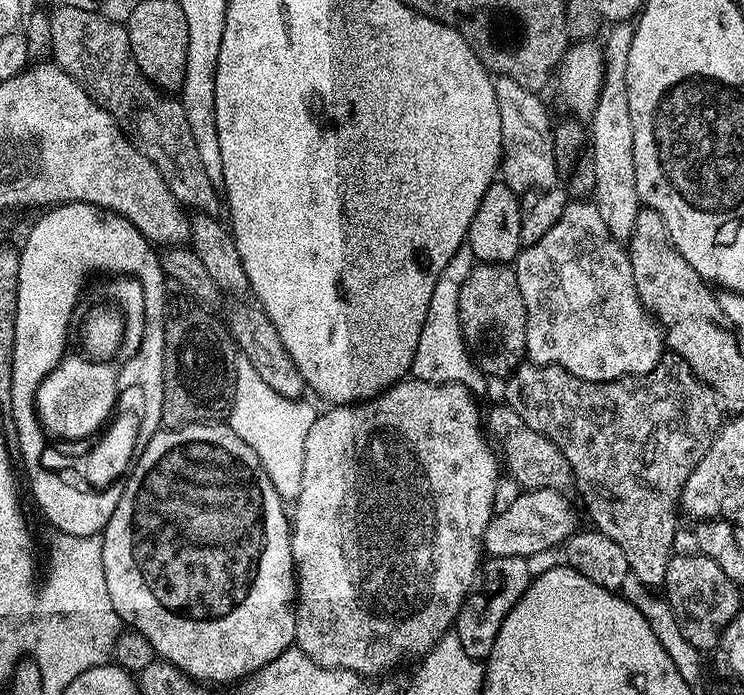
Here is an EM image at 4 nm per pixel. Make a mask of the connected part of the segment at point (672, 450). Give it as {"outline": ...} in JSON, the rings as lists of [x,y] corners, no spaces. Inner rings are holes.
{"outline":[[[665,354],[660,357],[660,361],[657,362],[656,369],[653,372],[647,372],[644,376],[625,376],[622,380],[607,380],[606,382],[583,380],[566,370],[556,368],[553,364],[525,362],[515,368],[504,380],[503,403],[512,408],[514,414],[518,414],[518,418],[522,418],[522,422],[526,426],[530,426],[530,430],[550,438],[550,442],[554,442],[554,446],[558,446],[558,450],[562,450],[562,454],[572,471],[575,487],[577,489],[580,487],[580,496],[584,499],[585,506],[588,507],[588,516],[596,523],[593,524],[595,531],[606,534],[606,538],[614,538],[614,542],[618,542],[618,546],[622,546],[622,554],[627,552],[636,552],[638,554],[638,542],[628,542],[626,524],[622,524],[622,522],[626,522],[626,512],[630,512],[630,514],[638,512],[638,498],[642,498],[642,482],[644,480],[646,482],[672,482],[672,478],[678,476],[672,466],[698,466],[698,462],[704,457],[706,450],[710,450],[718,431],[716,400],[718,404],[718,394],[708,384],[697,378],[696,373],[688,365],[688,361],[675,354]],[[610,514],[612,514],[612,520],[620,522],[618,526],[610,524]]]}

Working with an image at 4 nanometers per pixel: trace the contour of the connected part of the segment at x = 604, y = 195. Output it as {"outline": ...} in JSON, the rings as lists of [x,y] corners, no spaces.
{"outline":[[[616,22],[611,25],[608,37],[602,40],[604,49],[604,81],[602,90],[598,94],[598,106],[590,117],[590,175],[594,189],[594,203],[598,214],[602,214],[602,222],[610,230],[615,240],[627,241],[634,230],[636,216],[642,211],[640,195],[636,189],[636,175],[634,174],[634,126],[630,122],[630,98],[626,86],[626,66],[630,58],[630,42],[634,31],[628,22]]]}

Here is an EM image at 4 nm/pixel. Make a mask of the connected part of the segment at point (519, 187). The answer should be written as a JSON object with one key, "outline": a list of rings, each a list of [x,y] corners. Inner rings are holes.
{"outline":[[[496,76],[496,101],[498,114],[502,118],[502,146],[499,175],[502,183],[517,194],[529,192],[531,188],[555,188],[558,184],[553,129],[548,124],[548,112],[537,93],[530,88],[518,86],[514,78]]]}

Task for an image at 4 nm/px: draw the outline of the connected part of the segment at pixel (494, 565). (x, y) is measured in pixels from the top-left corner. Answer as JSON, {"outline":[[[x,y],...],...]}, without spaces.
{"outline":[[[494,556],[487,561],[487,564],[482,572],[482,576],[488,579],[484,589],[481,592],[473,591],[465,596],[464,604],[460,607],[454,625],[458,642],[462,642],[462,650],[466,650],[470,658],[481,662],[487,661],[490,650],[494,646],[494,638],[498,638],[498,630],[506,614],[510,614],[510,610],[518,602],[518,598],[522,598],[522,594],[530,583],[525,557]]]}

